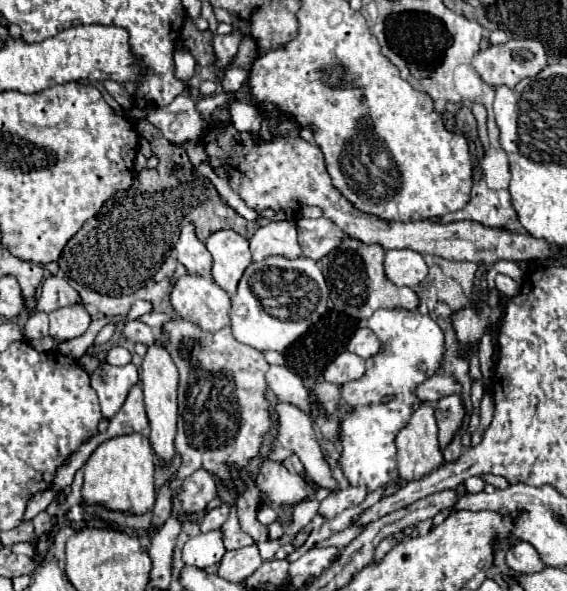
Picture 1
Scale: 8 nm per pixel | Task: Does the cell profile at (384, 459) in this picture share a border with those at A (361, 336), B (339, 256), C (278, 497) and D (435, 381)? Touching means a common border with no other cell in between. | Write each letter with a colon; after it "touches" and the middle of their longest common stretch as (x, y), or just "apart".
A: touches (377, 338)
B: touches (389, 308)
C: apart
D: touches (422, 382)

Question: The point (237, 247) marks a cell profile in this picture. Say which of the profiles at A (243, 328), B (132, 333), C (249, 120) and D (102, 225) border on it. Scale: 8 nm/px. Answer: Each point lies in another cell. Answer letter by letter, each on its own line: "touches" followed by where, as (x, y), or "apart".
A: touches (240, 278)
B: apart
C: apart
D: touches (225, 228)

